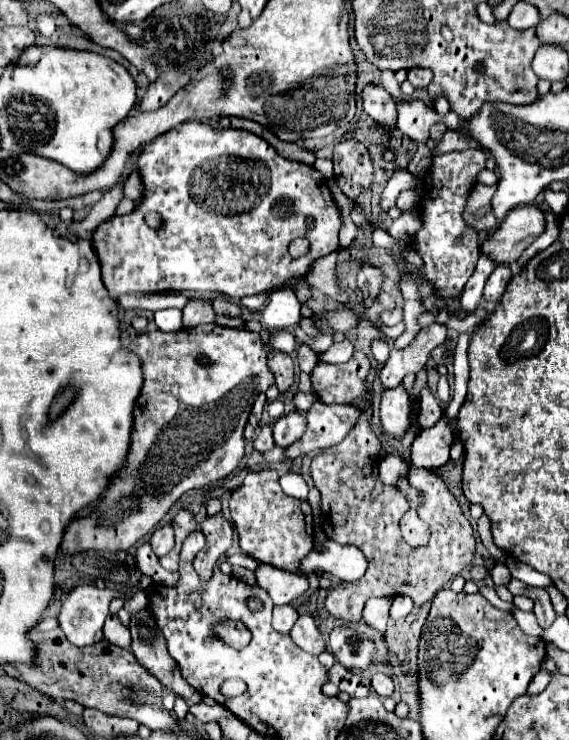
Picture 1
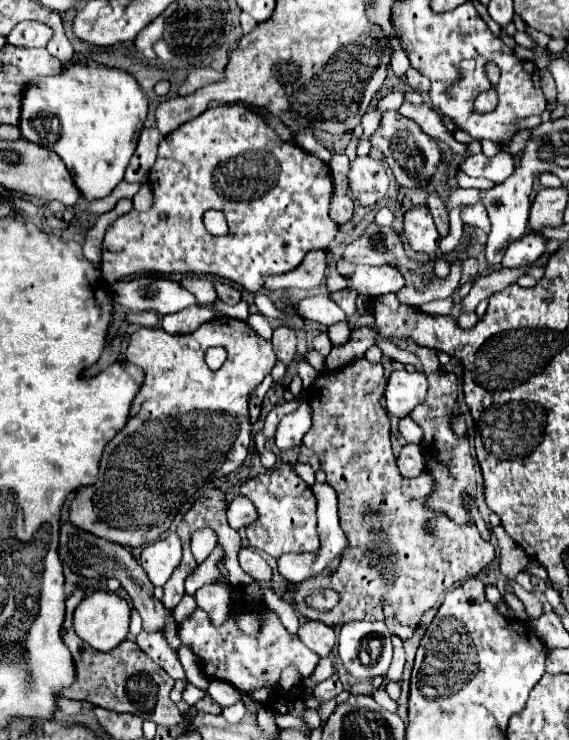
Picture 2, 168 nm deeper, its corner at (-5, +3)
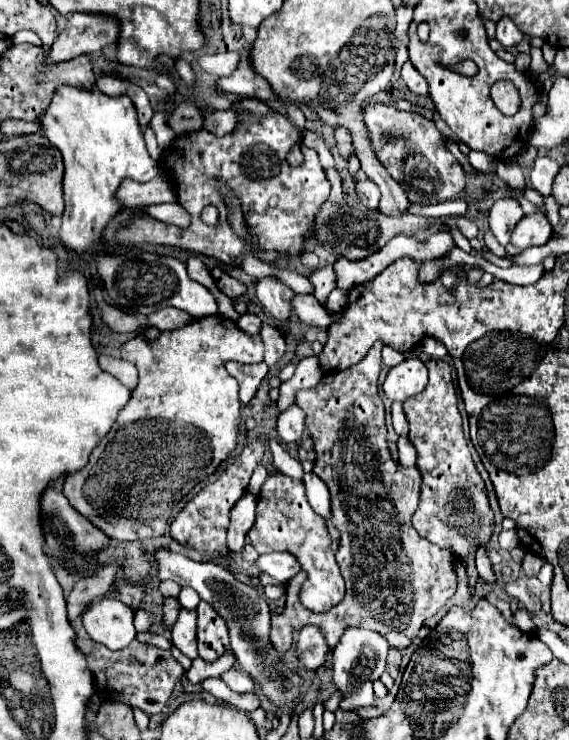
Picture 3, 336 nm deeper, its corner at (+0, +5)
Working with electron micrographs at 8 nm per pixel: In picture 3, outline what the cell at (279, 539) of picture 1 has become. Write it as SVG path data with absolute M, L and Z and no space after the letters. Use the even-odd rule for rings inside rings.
M269 474L257 498L257 518L253 528L249 530L249 540L259 554L269 554L279 550L279 552L289 552L299 560L301 568L308 576L301 586L299 596L305 608L313 612L325 612L331 606L339 604L339 600L343 600L345 582L343 582L343 576L339 574L339 566L331 550L327 524L307 504L305 488L301 480L293 480L283 474Z

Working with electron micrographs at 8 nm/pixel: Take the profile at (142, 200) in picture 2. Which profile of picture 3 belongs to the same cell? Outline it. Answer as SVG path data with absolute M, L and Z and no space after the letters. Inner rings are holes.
M173 202L173 204L157 204L157 206L147 206L145 212L161 222L167 222L167 224L175 224L175 226L181 226L181 228L187 228L191 224L191 218L189 218L189 212Z

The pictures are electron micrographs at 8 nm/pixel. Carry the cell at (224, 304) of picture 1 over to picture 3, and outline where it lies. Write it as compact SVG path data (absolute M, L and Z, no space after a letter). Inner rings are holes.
M213 268L211 270L211 274L213 274L213 278L215 278L215 282L217 282L217 286L219 286L219 290L223 292L223 294L227 294L229 298L239 298L239 296L243 296L245 294L245 284L241 284L239 280L235 280L235 278L231 278L229 274L225 274L221 268Z

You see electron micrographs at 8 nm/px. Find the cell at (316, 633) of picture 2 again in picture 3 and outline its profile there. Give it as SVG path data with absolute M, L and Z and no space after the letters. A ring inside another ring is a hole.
M307 626L297 634L295 652L297 652L301 666L307 672L315 672L319 666L325 664L329 648L327 648L327 642L323 640L323 634L319 632L319 628Z

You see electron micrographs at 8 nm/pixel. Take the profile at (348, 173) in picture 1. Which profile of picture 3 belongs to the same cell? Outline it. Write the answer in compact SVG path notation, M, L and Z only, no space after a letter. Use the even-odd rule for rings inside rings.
M371 180L367 182L359 182L357 184L357 194L359 194L359 200L365 208L369 210L377 210L377 204L379 204L379 188L375 188L375 184Z

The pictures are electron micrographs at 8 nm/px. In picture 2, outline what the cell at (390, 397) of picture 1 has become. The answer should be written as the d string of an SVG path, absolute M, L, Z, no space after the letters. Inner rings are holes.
M392 372L386 384L386 410L396 418L406 418L426 398L426 376L418 372Z

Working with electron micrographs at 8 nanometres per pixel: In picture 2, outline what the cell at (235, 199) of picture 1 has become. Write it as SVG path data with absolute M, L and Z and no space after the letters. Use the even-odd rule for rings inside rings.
M234 104L234 106L208 108L204 114L192 118L190 122L184 122L178 130L164 136L160 146L158 146L158 156L156 156L156 162L150 170L148 182L150 182L152 192L154 192L152 208L146 210L146 212L128 212L128 214L116 218L116 222L106 230L106 236L104 236L104 242L102 242L102 274L104 274L104 280L108 284L114 284L114 282L118 282L126 276L140 274L140 272L156 272L156 274L162 274L162 276L168 276L168 274L208 274L208 276L218 276L218 278L230 280L230 282L242 286L246 292L258 292L264 286L264 280L268 276L286 274L286 272L294 270L310 250L328 248L328 244L340 232L338 224L328 218L328 206L330 206L330 200L332 200L332 176L330 176L328 164L324 164L320 158L316 158L312 154L306 154L294 142L282 142L274 134L274 130L254 110L250 110L246 106L236 106ZM208 210L220 210L226 216L228 226L230 226L230 232L226 236L212 236L204 228L202 216ZM160 214L166 214L166 220L160 220L158 218Z

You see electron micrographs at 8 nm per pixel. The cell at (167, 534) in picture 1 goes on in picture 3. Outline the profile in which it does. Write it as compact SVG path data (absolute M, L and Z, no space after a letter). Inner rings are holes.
M159 550L155 552L157 560L157 578L159 580L173 580L181 586L193 588L201 600L209 602L215 612L225 620L229 628L229 638L231 638L231 652L235 654L237 662L241 668L251 676L255 686L261 690L265 698L269 698L277 708L291 706L299 702L301 690L303 690L303 676L295 666L287 666L283 654L277 652L277 648L269 640L271 632L271 608L259 588L243 584L235 578L233 572L227 568L213 564L213 562L195 562L183 554L175 554L169 550Z

